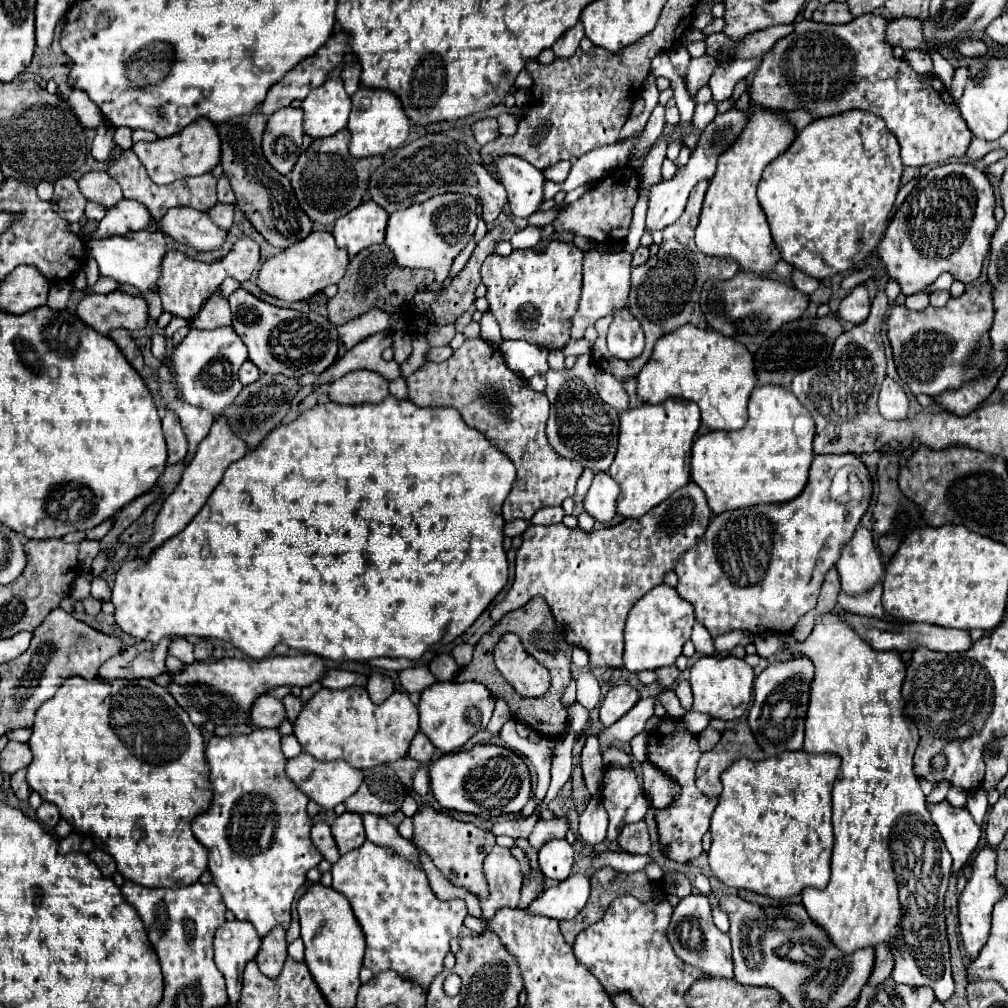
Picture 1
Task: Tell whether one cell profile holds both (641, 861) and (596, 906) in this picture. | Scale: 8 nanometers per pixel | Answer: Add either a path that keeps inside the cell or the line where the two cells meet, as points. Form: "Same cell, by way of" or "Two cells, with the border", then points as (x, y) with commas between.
Two cells, with the border (593, 871), (601, 869), (605, 866), (613, 867), (614, 869), (616, 869), (616, 871), (623, 871), (624, 873), (637, 873), (638, 871), (644, 870)

